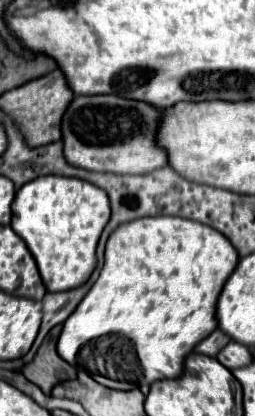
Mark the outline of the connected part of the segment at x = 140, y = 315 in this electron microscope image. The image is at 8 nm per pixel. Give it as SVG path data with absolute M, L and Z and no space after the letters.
M154 216L122 224L106 242L106 260L98 280L76 308L76 314L64 322L58 338L60 358L92 374L98 384L114 390L132 390L162 378L178 378L186 356L218 328L216 302L236 264L238 254L232 250L232 244L218 230L196 220Z

